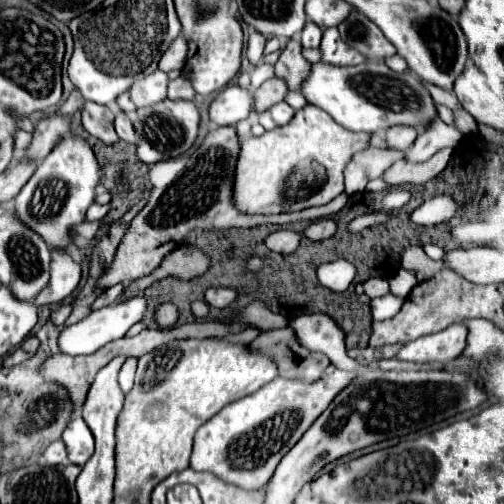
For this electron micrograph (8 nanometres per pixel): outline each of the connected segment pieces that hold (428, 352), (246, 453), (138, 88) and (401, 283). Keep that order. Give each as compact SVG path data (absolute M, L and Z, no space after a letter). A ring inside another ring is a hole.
M451 324L441 332L427 334L423 338L403 344L397 356L405 362L417 362L417 364L441 362L445 364L463 352L465 338L467 338L467 328L463 324Z
M339 370L327 374L315 384L285 380L277 376L255 394L225 406L219 414L215 414L197 430L189 468L211 472L217 478L245 490L265 486L289 448L305 434L305 430L323 414L331 400L353 378L355 374Z
M161 70L151 72L151 76L145 76L143 80L135 80L135 84L131 86L131 100L135 102L137 108L157 104L167 98L167 94L165 94L167 82L169 82L169 78L165 72L161 72Z
M403 268L399 269L394 276L388 278L389 286L393 294L399 294L406 298L407 279L416 279L415 274Z

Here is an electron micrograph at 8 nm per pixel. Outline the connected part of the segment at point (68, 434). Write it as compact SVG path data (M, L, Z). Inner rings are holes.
M75 414L71 424L67 424L67 428L63 432L63 442L67 446L69 462L73 462L77 466L83 466L95 451L95 440L91 430L79 418L79 414Z

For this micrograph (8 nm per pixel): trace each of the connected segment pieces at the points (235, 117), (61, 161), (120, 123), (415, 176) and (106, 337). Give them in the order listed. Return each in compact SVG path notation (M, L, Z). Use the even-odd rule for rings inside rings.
M237 84L227 86L209 104L209 120L213 126L235 126L253 112L251 90L237 88Z
M65 136L37 166L31 180L13 200L17 218L43 236L53 248L67 248L69 226L83 222L85 210L93 204L95 186L99 184L99 164L91 146L81 136Z
M117 110L117 116L115 116L115 130L117 130L119 138L125 140L125 142L135 142L137 140L129 116L125 112L121 112L121 110Z
M443 148L437 154L433 154L429 160L421 162L421 164L411 164L407 160L397 160L385 174L383 180L391 186L399 186L399 184L425 184L429 180L433 180L437 174L441 174L445 170L445 166L451 160L453 150L451 148Z
M135 296L135 298L127 300L127 302L115 302L115 304L111 304L111 306L99 308L99 310L91 312L89 316L85 316L83 320L79 320L79 322L75 322L75 324L71 324L71 326L65 326L65 328L59 332L59 340L57 340L59 352L69 354L69 356L93 354L93 352L99 350L103 344L123 338L125 332L143 318L143 312L145 312L145 296Z

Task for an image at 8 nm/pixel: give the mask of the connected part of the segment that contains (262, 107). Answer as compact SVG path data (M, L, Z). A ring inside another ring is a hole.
M273 78L273 80L263 82L263 84L253 92L253 96L255 96L255 112L257 112L257 114L265 112L265 110L271 108L273 104L281 102L281 100L285 98L285 94L287 94L287 84L285 84L283 80Z

